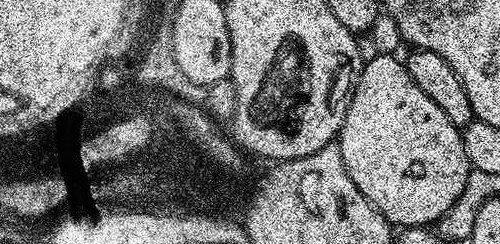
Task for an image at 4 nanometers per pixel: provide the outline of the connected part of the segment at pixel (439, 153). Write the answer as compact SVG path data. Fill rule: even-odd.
M384 51L377 52L375 57L369 57L361 64L360 77L356 80L356 86L352 92L352 98L348 104L346 111L346 119L340 128L340 136L338 144L342 151L342 159L346 171L350 175L350 179L354 179L354 183L358 187L358 191L362 191L362 195L370 202L376 210L388 220L388 224L393 227L432 227L438 218L446 215L446 211L450 211L450 207L454 207L454 203L458 199L458 195L462 195L462 191L466 187L466 179L470 172L470 166L466 159L466 151L464 150L464 138L461 130L457 129L454 123L450 123L450 119L446 119L446 115L438 106L436 106L429 97L426 96L419 88L418 83L414 83L414 79L410 79L410 71L407 64L403 60L400 61L396 57Z

